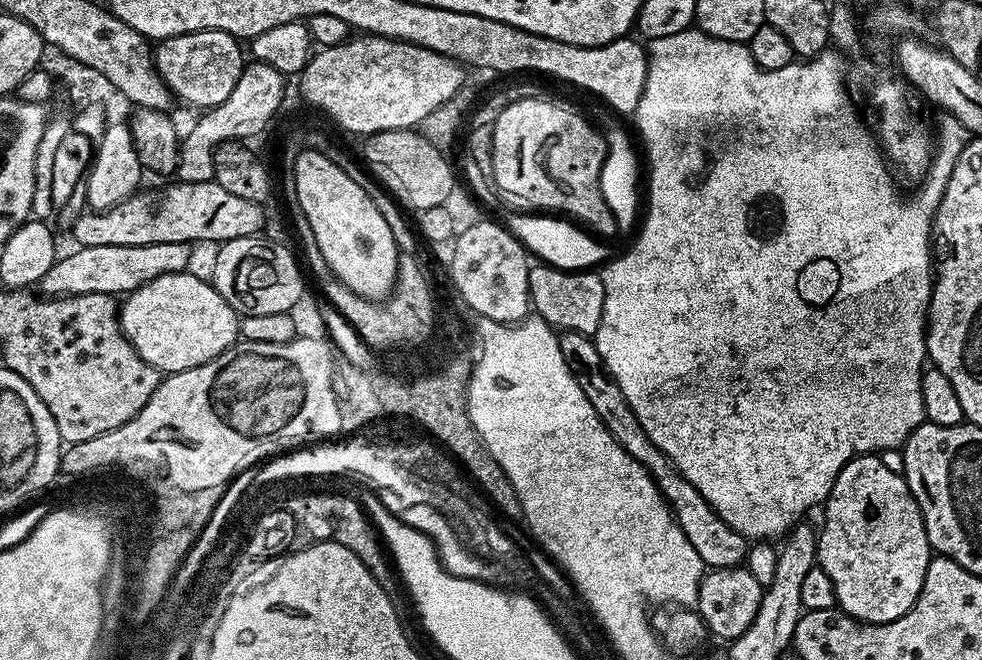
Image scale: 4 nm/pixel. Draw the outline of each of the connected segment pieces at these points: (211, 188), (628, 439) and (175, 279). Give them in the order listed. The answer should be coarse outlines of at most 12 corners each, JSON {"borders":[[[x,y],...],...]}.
{"borders":[[[214,179],[137,191],[73,226],[80,246],[257,235],[264,208]],[[561,331],[562,358],[618,446],[652,475],[712,570],[739,567],[734,531],[642,430],[595,339]],[[185,270],[127,293],[120,328],[164,374],[235,344],[241,317]]]}

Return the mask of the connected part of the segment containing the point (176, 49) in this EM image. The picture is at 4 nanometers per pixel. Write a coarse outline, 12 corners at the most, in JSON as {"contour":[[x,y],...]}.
{"contour":[[229,32],[155,45],[156,68],[179,103],[230,98],[246,52]]}

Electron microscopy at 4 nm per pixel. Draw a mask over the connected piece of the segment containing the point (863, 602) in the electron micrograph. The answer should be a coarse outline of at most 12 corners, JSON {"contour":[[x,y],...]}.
{"contour":[[853,456],[816,558],[839,611],[902,618],[933,558],[903,475]]}

